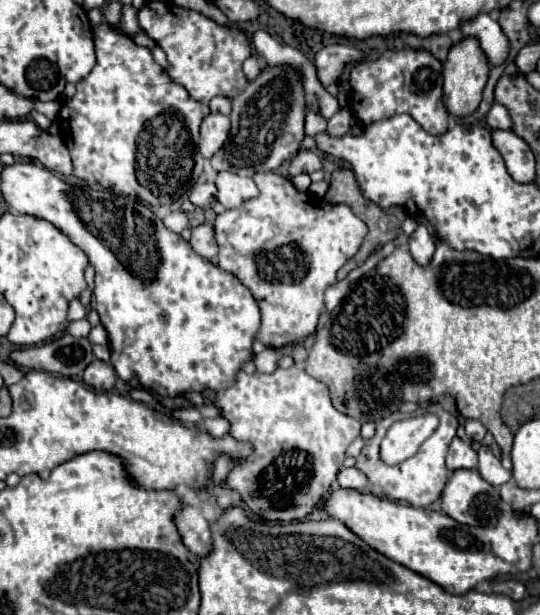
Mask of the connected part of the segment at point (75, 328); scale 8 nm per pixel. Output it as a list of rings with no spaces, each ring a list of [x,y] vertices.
[[[86,318],[71,322],[67,328],[67,332],[74,337],[86,337],[91,331],[92,326]]]

